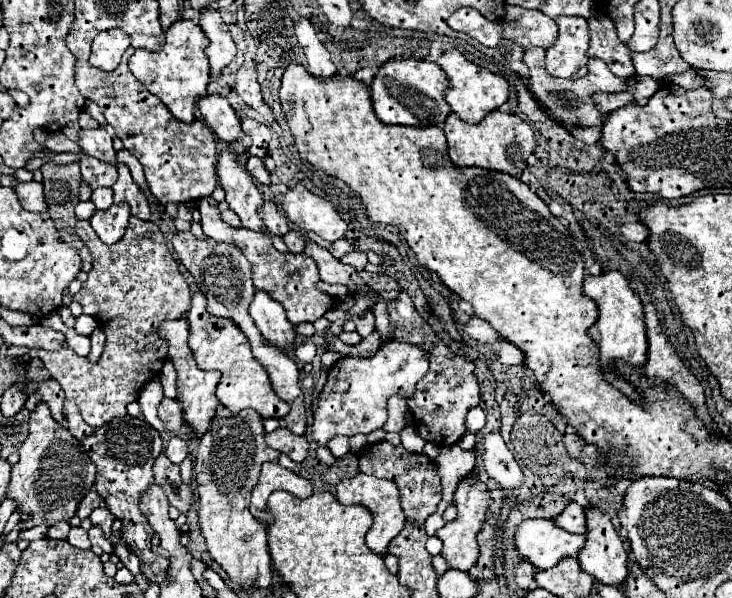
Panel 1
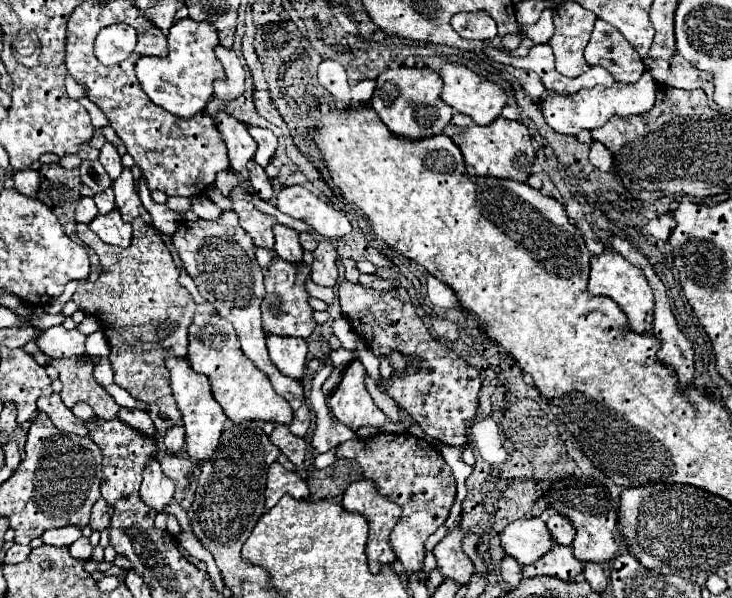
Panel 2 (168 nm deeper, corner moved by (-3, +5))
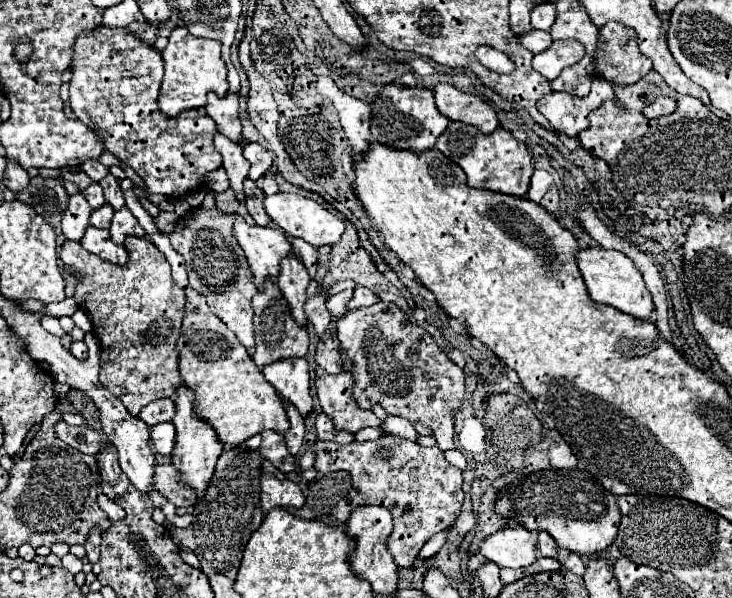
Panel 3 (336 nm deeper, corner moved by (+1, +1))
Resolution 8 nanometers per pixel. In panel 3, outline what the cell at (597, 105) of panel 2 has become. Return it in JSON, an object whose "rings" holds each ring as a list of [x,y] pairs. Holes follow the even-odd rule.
{"rings":[[[595,77],[591,85],[591,93],[585,97],[577,97],[563,91],[553,91],[539,99],[537,107],[547,117],[555,133],[563,133],[567,137],[577,137],[579,131],[589,127],[587,115],[601,107],[605,101],[615,101],[615,91],[609,81],[603,77]]]}

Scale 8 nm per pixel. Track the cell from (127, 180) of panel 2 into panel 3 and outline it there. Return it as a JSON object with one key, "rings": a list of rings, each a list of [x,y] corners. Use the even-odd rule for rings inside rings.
{"rings":[[[127,207],[115,211],[113,215],[113,221],[111,221],[111,239],[115,243],[123,243],[123,239],[127,235],[135,235],[135,237],[145,237],[145,231],[143,227],[139,225],[139,221],[135,221],[135,217],[131,215],[131,211]]]}

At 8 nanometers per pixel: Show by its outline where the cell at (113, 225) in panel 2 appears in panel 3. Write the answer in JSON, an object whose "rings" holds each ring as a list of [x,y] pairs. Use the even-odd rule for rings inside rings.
{"rings":[[[89,225],[81,241],[83,241],[83,247],[87,251],[91,251],[91,253],[95,253],[101,259],[107,259],[111,263],[125,265],[127,259],[129,259],[129,253],[127,253],[125,245],[117,245],[117,243],[111,241],[109,229],[99,229],[99,227]]]}

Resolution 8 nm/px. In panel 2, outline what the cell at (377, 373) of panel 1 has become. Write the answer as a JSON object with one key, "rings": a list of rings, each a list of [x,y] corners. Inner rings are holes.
{"rings":[[[353,359],[343,373],[343,381],[327,399],[327,407],[331,409],[331,413],[353,431],[363,425],[381,427],[389,423],[389,417],[373,403],[371,395],[367,393],[363,379],[365,367],[361,365],[361,361]]]}

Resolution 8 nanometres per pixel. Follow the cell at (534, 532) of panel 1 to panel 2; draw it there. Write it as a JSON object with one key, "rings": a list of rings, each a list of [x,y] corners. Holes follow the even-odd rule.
{"rings":[[[539,517],[509,523],[499,535],[499,539],[503,551],[521,565],[537,561],[553,547],[551,533],[547,531],[545,521]]]}

